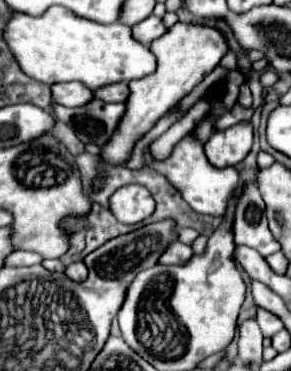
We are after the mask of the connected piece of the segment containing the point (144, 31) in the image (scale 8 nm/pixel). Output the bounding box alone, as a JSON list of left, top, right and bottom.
[133,16,167,44]

